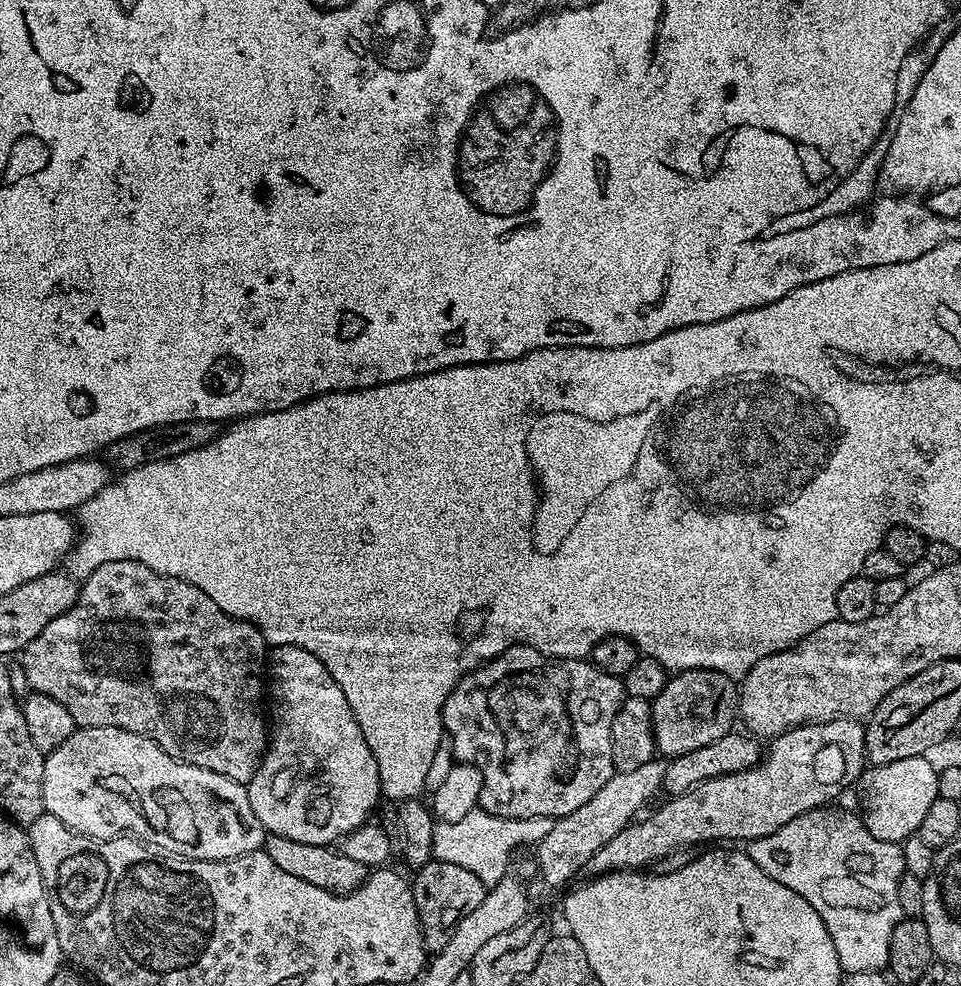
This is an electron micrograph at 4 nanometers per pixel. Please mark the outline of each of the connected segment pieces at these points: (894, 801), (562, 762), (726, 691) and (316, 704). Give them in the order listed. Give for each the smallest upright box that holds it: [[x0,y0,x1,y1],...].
[[854,755,940,844],[444,644,626,820],[652,668,740,758],[246,644,381,845]]

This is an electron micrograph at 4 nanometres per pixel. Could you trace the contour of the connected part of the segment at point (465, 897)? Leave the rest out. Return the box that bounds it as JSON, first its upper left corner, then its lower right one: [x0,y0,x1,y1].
[410,858,486,954]

